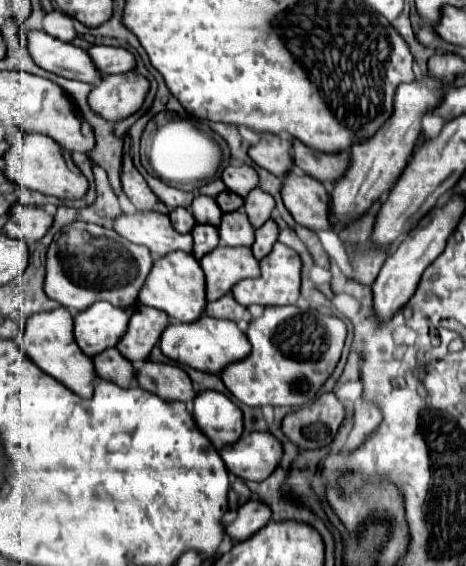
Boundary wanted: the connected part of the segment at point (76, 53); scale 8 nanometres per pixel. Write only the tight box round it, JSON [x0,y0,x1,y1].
[28,31,100,83]

